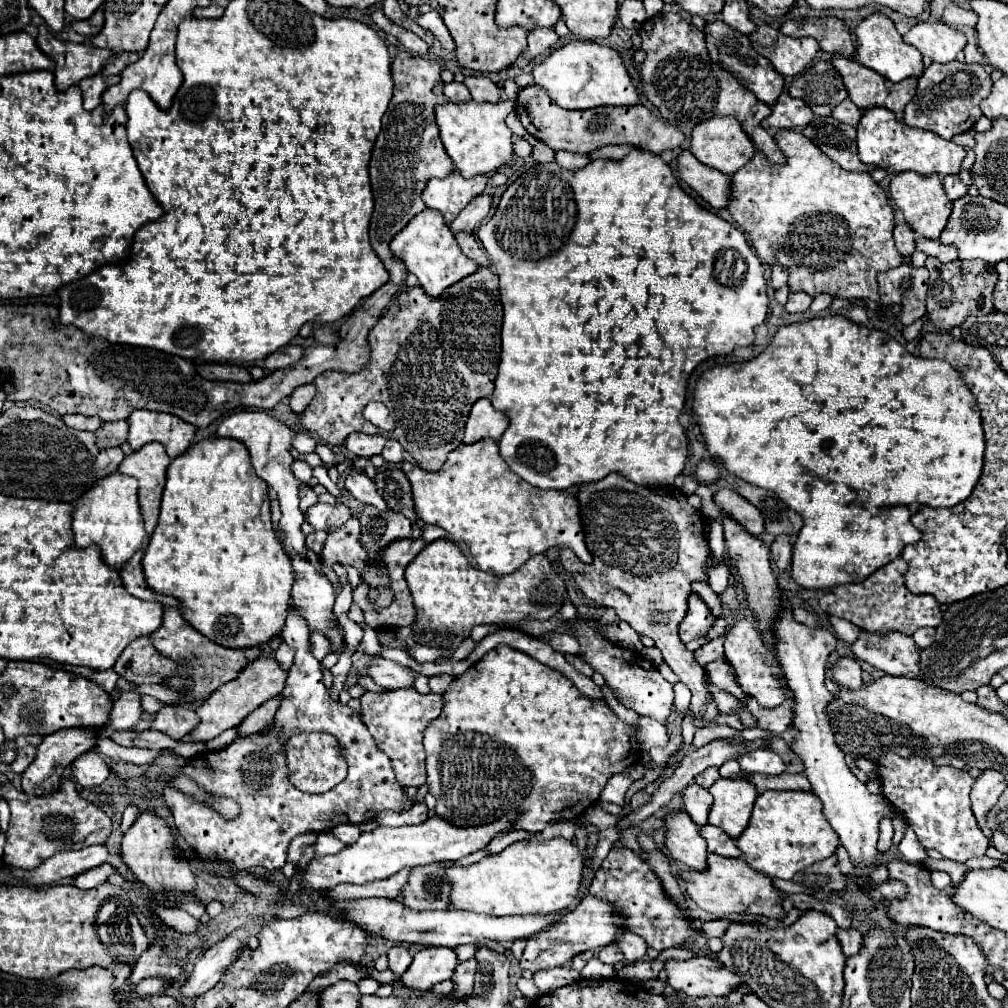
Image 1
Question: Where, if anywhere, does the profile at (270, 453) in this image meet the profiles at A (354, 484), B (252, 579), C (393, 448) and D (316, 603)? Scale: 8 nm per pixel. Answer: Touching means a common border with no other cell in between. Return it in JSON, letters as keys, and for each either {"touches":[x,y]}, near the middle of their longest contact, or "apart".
{"A":"apart","B":{"touches":[247,456]},"C":"apart","D":{"touches":[297,552]}}

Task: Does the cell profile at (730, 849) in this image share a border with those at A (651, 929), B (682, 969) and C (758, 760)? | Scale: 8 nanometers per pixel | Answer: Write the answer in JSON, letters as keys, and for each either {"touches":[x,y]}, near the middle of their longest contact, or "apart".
{"A":"apart","B":"apart","C":"apart"}

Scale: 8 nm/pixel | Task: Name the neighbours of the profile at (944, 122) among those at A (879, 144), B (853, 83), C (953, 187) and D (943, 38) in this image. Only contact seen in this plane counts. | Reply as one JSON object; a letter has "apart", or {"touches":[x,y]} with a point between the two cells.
{"A":{"touches":[926,130]},"B":{"touches":[911,99]},"C":"apart","D":{"touches":[944,62]}}

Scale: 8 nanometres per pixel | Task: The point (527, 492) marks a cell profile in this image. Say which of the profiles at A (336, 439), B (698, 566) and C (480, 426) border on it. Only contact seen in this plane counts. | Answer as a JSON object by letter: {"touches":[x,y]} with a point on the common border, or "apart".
{"A":{"touches":[442,466]},"B":{"touches":[584,539]},"C":{"touches":[482,439]}}

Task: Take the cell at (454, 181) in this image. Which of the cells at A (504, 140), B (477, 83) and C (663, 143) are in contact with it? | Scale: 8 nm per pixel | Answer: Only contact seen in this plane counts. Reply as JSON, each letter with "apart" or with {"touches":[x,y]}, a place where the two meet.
{"A":{"touches":[468,178]},"B":"apart","C":"apart"}

